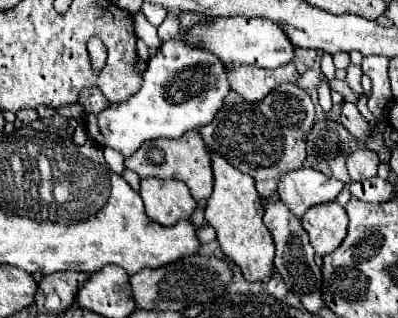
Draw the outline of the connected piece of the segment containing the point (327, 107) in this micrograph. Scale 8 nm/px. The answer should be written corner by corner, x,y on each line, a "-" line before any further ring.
323,82
318,86
319,103
321,107
326,111
330,111
332,108
331,90
329,86

